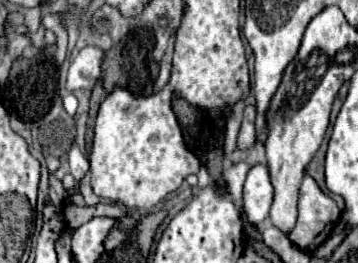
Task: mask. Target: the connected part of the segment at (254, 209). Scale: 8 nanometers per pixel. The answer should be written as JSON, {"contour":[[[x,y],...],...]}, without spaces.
{"contour":[[[256,163],[244,183],[244,213],[250,223],[260,225],[270,211],[274,187],[270,181],[270,169],[266,163]]]}

